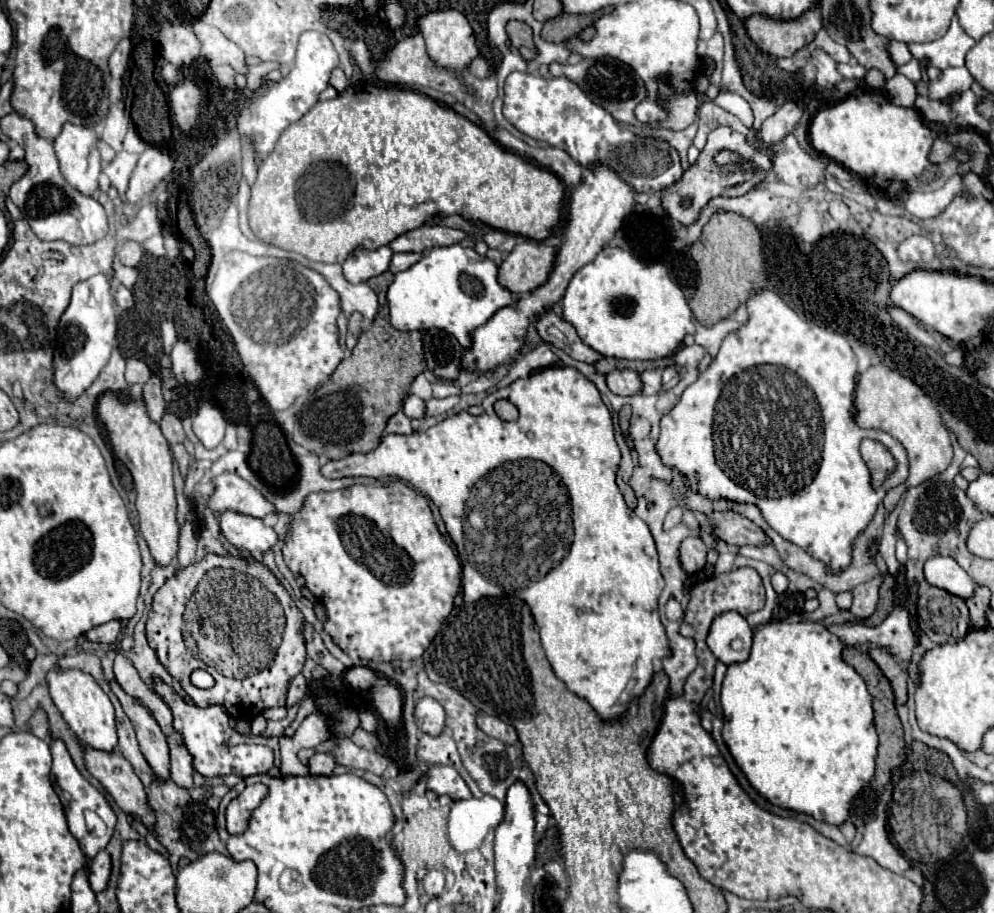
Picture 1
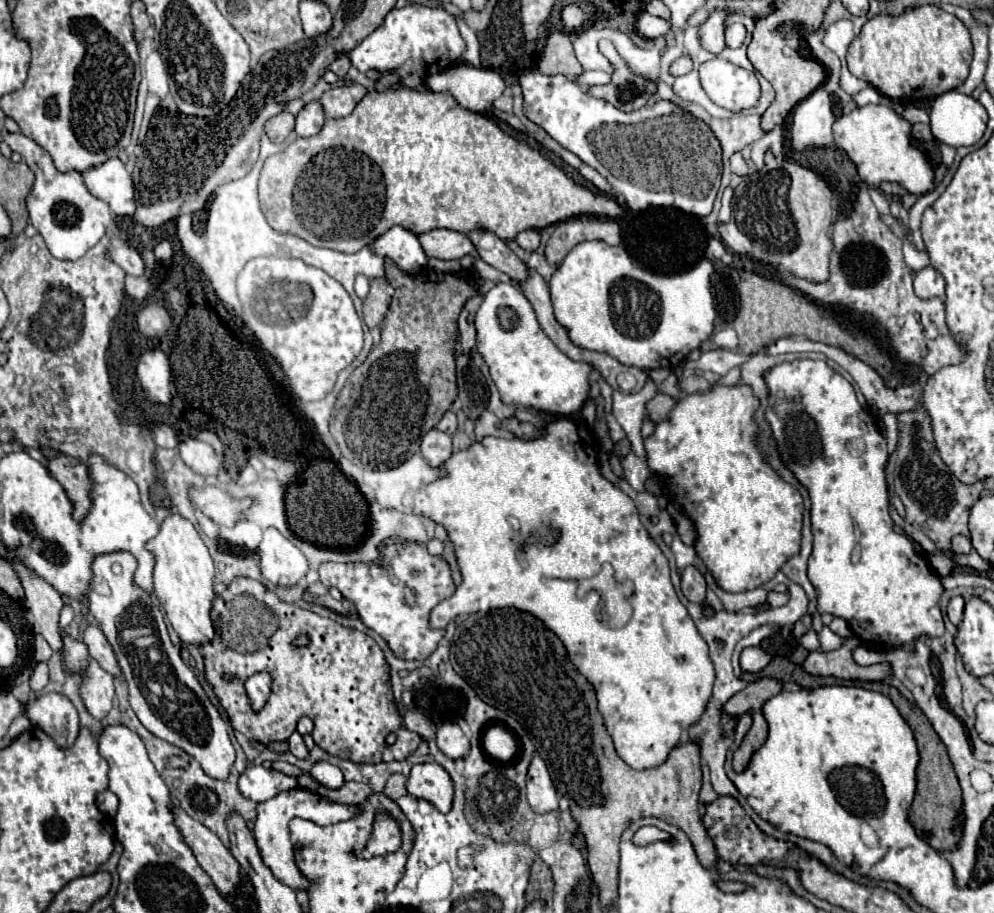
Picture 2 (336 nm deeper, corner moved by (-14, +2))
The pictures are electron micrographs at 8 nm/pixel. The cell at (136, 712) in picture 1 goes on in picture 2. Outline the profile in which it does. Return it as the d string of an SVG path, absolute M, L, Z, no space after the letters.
M88 626L86 632L84 632L84 642L88 646L88 652L90 656L108 672L112 674L114 678L120 678L120 666L118 666L118 660L114 656L114 650L110 646L110 642L106 640L104 632L98 628L98 626Z

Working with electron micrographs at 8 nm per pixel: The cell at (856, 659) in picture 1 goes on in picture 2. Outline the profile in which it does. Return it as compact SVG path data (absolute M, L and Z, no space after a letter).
M858 682L858 684L862 684L864 688L870 688L870 690L878 690L884 696L888 696L892 700L892 704L898 708L900 716L912 728L914 740L918 744L920 762L918 762L918 770L916 770L916 796L912 800L912 808L910 808L910 822L918 830L918 836L922 836L922 840L926 840L930 846L936 846L938 850L952 850L958 842L958 832L954 828L960 824L962 792L960 792L954 768L948 760L944 744L940 742L938 734L932 730L932 724L928 722L928 718L924 718L922 710L916 704L908 702L894 686L884 684L884 682Z

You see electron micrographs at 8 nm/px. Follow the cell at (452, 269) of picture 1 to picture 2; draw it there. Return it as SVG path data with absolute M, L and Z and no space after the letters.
M498 284L498 288L492 288L484 296L484 300L476 312L474 324L476 324L476 332L478 332L476 352L488 364L490 376L492 376L494 384L498 386L500 396L506 404L530 406L534 410L544 410L554 416L574 416L576 412L580 412L582 404L588 400L588 374L590 374L592 366L570 360L564 352L560 352L554 346L554 342L540 328L540 322L532 310L532 304L528 302L528 298L524 298L524 294L518 288L514 288L512 284Z

